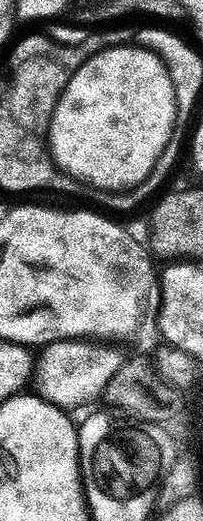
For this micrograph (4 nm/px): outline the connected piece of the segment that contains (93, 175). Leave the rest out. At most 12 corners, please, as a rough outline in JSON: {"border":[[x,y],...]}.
{"border":[[106,45],[67,81],[49,152],[128,191],[177,127],[156,50]]}

